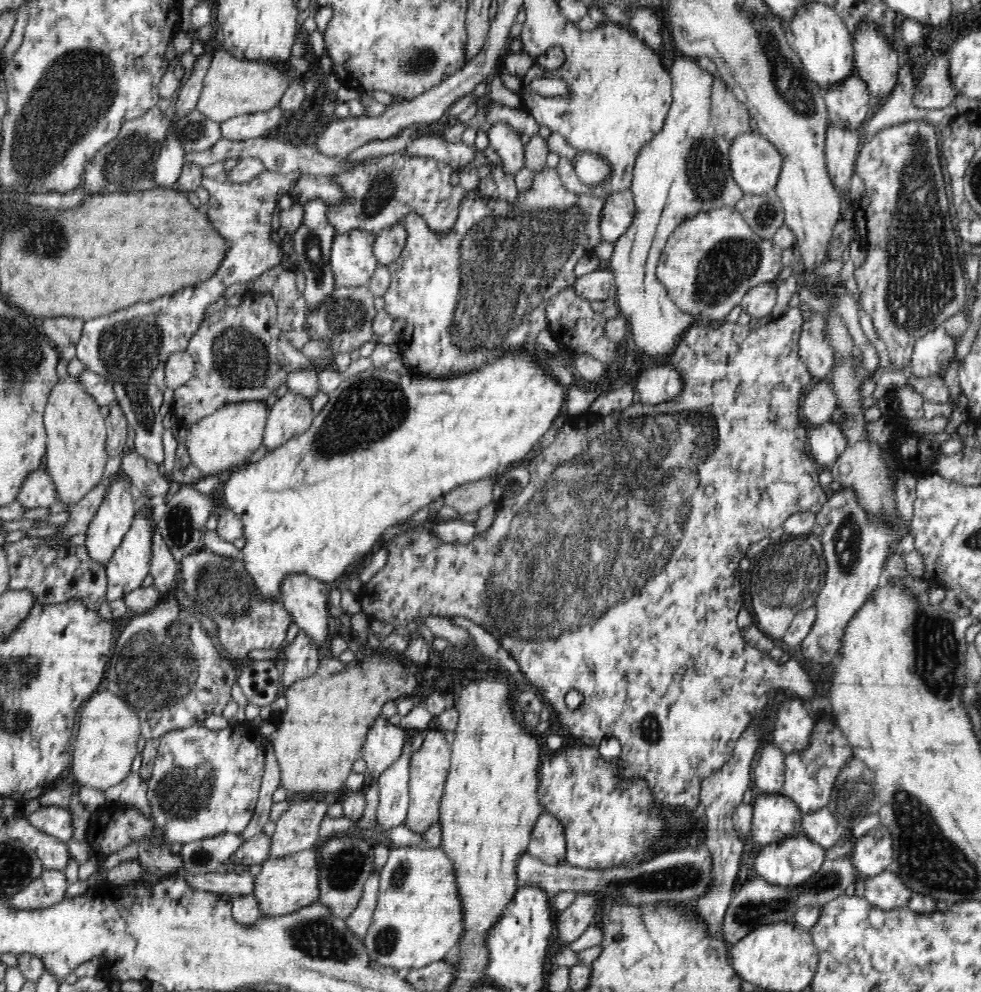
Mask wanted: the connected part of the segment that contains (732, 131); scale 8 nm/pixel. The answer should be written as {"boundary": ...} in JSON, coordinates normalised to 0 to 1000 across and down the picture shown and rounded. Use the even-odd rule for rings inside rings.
{"boundary":[[[732,78],[727,84],[725,97],[725,125],[731,135],[746,143],[750,137],[767,133],[768,122],[761,110]]]}

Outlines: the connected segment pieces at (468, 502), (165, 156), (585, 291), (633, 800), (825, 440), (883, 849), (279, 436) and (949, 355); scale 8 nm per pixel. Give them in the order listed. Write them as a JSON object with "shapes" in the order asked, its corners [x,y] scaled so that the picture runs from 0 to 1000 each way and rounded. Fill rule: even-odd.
{"shapes":[[[[502,481],[470,489],[454,498],[454,509],[463,511],[463,517],[487,516],[495,508],[504,505],[502,503],[502,490]]],[[[180,133],[174,134],[166,142],[163,155],[158,163],[156,182],[158,188],[176,190],[189,166],[189,150]]],[[[620,271],[601,274],[586,280],[584,291],[587,298],[600,304],[617,303],[627,299],[629,295],[626,275]]],[[[577,748],[552,766],[549,772],[548,804],[552,817],[569,826],[576,838],[576,869],[589,875],[622,875],[650,868],[662,857],[666,849],[675,849],[677,839],[683,831],[668,813],[664,796],[657,786],[635,786],[629,780],[631,766],[616,767],[609,752],[597,752],[589,748]]],[[[844,424],[824,438],[823,448],[827,462],[843,472],[861,455],[863,444],[856,427]]],[[[896,830],[876,846],[870,846],[865,866],[871,872],[876,888],[879,889],[905,877],[910,869],[910,863],[908,841],[903,834]]],[[[294,394],[283,401],[272,417],[267,450],[279,454],[292,448],[299,439],[312,435],[319,426],[318,411],[314,399]]],[[[961,329],[945,335],[932,348],[929,367],[925,373],[934,380],[958,379],[958,371],[972,363],[973,343]]]]}

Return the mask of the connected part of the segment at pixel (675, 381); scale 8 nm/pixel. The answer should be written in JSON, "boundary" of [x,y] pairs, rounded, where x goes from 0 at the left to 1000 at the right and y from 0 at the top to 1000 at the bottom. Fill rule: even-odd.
{"boundary":[[[683,368],[651,373],[646,385],[647,402],[664,408],[687,403],[695,387],[695,376]]]}

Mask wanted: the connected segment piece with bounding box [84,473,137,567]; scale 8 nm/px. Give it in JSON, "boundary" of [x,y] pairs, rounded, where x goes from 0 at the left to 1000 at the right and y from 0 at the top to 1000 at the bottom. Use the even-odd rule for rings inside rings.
{"boundary":[[[127,477],[117,480],[116,486],[110,490],[110,494],[108,494],[108,498],[104,502],[104,508],[102,508],[100,516],[96,519],[89,536],[86,538],[90,559],[100,570],[106,572],[110,570],[110,567],[116,561],[118,553],[124,548],[128,536],[135,530],[135,524],[137,524],[140,515],[137,511],[138,504],[133,499],[133,487],[134,485]]]}

